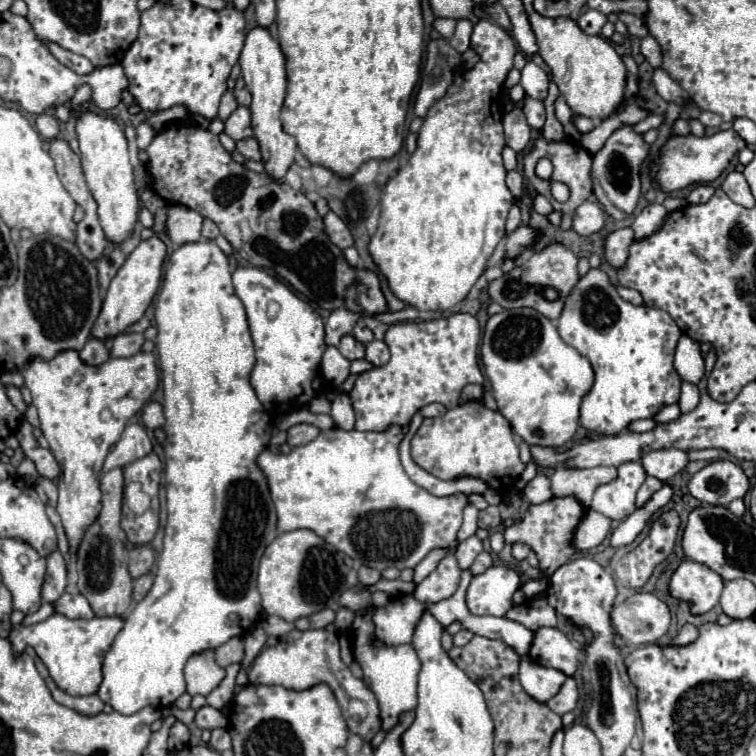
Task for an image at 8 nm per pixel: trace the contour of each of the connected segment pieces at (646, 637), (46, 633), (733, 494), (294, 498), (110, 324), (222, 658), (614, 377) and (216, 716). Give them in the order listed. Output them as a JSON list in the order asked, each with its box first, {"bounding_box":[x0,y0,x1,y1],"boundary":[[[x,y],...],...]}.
[{"bounding_box":[611,592,671,646],"boundary":[[[639,592],[619,602],[611,610],[611,624],[615,628],[615,646],[641,646],[657,642],[671,624],[671,614],[665,602],[651,592]]]},{"bounding_box":[9,614,123,696],"boundary":[[[53,614],[47,620],[31,626],[13,626],[9,632],[9,642],[13,644],[15,654],[21,654],[31,646],[43,664],[49,668],[55,684],[71,696],[89,696],[95,694],[103,682],[103,656],[111,648],[115,636],[123,628],[123,618],[105,616],[91,620],[69,620],[61,614]]]},{"bounding_box":[689,460,747,506],"boundary":[[[729,460],[711,462],[689,480],[689,494],[713,506],[727,506],[731,500],[743,498],[747,490],[747,476],[739,464]]]},{"bounding_box":[257,426,469,586],"boundary":[[[389,426],[383,432],[347,432],[341,428],[331,428],[323,430],[309,444],[293,448],[289,454],[273,454],[263,450],[257,458],[257,464],[269,480],[271,498],[279,516],[277,528],[279,532],[299,528],[313,530],[317,536],[325,538],[325,542],[345,552],[349,558],[377,570],[385,570],[389,566],[397,566],[399,570],[415,568],[433,548],[447,548],[447,576],[455,574],[455,586],[459,586],[457,582],[461,580],[461,568],[455,560],[455,550],[459,546],[457,532],[463,522],[463,508],[469,504],[469,500],[465,494],[439,498],[411,482],[397,454],[401,438],[401,426]]]},{"bounding_box":[91,236,167,340],"boundary":[[[151,236],[149,240],[141,240],[141,244],[127,256],[125,264],[121,266],[121,270],[117,272],[117,276],[113,278],[113,282],[105,294],[101,314],[91,332],[95,338],[103,340],[107,336],[117,336],[145,314],[147,306],[151,304],[151,300],[155,298],[155,294],[159,290],[161,266],[163,266],[165,256],[167,256],[167,248],[165,248],[163,240],[159,240],[157,236]]]},{"bounding_box":[215,638,243,668],"boundary":[[[231,638],[229,642],[225,642],[223,646],[219,646],[215,650],[215,662],[223,668],[227,668],[229,664],[239,664],[243,660],[243,640],[241,638]]]},{"bounding_box":[557,268,681,436],"boundary":[[[591,268],[571,290],[557,320],[557,330],[565,344],[577,348],[585,358],[589,358],[595,372],[595,382],[591,390],[583,396],[579,410],[579,422],[589,432],[599,436],[615,436],[625,430],[629,422],[639,418],[653,418],[661,406],[675,404],[679,400],[681,378],[677,378],[677,372],[673,370],[673,354],[681,336],[679,326],[665,310],[633,306],[625,302],[601,268]]]},{"bounding_box":[195,706,227,730],"boundary":[[[203,706],[203,708],[199,708],[197,710],[197,714],[195,714],[195,726],[197,728],[209,728],[209,730],[213,730],[213,728],[221,728],[221,726],[225,726],[227,724],[227,720],[223,718],[223,714],[219,712],[219,710],[215,710],[215,708],[211,708],[211,706]]]}]

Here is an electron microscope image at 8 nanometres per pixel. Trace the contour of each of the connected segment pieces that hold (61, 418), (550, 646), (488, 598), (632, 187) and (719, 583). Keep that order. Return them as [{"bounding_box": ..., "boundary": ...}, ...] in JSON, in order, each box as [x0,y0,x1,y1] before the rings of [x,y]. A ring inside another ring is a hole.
[{"bounding_box":[21,350,157,552],"boundary":[[[61,350],[61,354],[51,360],[29,360],[21,374],[31,392],[33,406],[39,412],[41,432],[61,466],[57,512],[63,520],[71,550],[75,552],[81,534],[85,534],[85,526],[89,526],[89,522],[97,518],[97,510],[101,510],[97,478],[101,476],[105,454],[121,436],[127,420],[137,414],[157,390],[157,360],[155,354],[139,352],[131,358],[109,358],[99,366],[89,366],[79,358],[77,350]]]},{"bounding_box":[529,628,581,676],"boundary":[[[557,628],[537,630],[529,656],[537,664],[561,670],[567,676],[573,676],[581,662],[581,650]]]},{"bounding_box":[467,566,521,616],"boundary":[[[491,566],[483,574],[473,576],[467,588],[467,606],[473,614],[491,614],[491,616],[505,616],[507,610],[513,606],[513,594],[521,586],[519,574],[509,566]]]},{"bounding_box":[591,124,649,220],"boundary":[[[623,124],[617,128],[605,142],[605,146],[593,154],[591,180],[593,180],[593,196],[603,204],[603,210],[615,218],[623,220],[631,216],[641,198],[641,166],[649,156],[649,144],[643,140],[643,134],[637,134],[633,126]]]},{"bounding_box":[669,560,723,614],"boundary":[[[691,560],[681,562],[669,582],[671,594],[679,600],[693,602],[691,612],[695,614],[711,610],[719,602],[721,588],[723,588],[723,578],[717,572]]]}]

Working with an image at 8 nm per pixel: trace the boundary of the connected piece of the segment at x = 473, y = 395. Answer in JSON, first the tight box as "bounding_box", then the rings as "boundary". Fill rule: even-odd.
{"bounding_box":[461,384,483,402],"boundary":[[[469,384],[469,386],[465,386],[463,392],[461,392],[461,400],[463,400],[463,402],[469,402],[469,400],[481,400],[483,392],[481,385]]]}

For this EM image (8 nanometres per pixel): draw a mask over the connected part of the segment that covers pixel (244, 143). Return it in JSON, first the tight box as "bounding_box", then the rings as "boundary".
{"bounding_box":[237,138,261,160],"boundary":[[[255,138],[239,140],[239,142],[237,142],[237,152],[243,154],[245,158],[249,158],[249,160],[261,160],[259,146],[257,146],[257,140],[255,140]]]}

